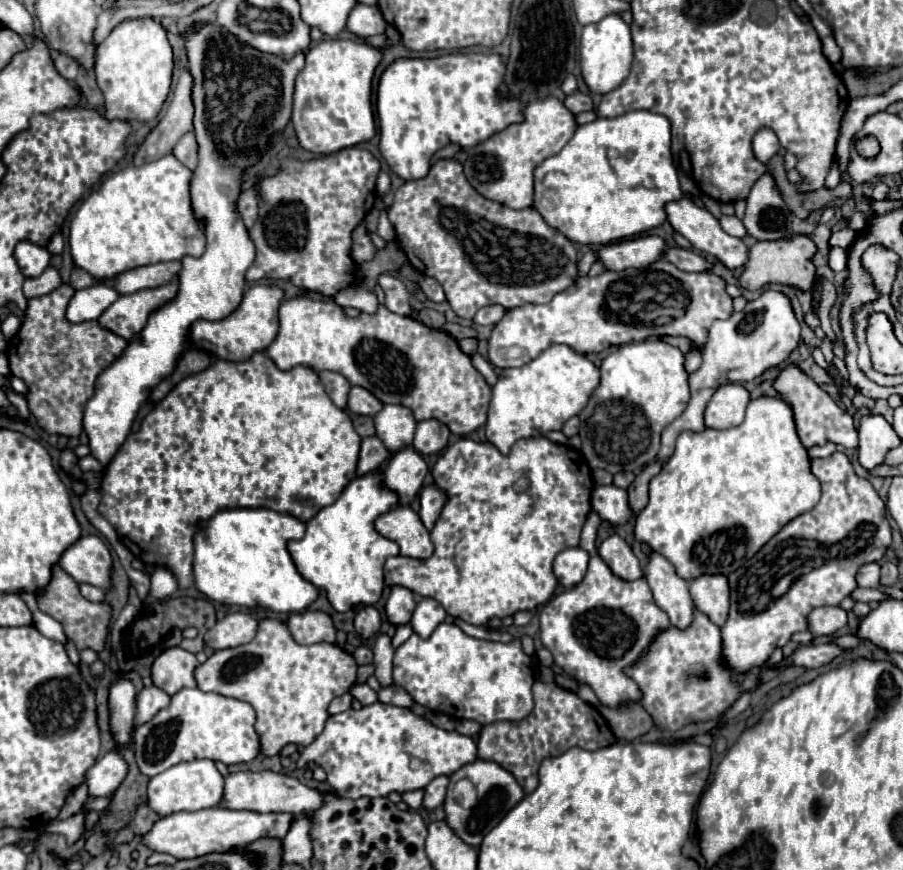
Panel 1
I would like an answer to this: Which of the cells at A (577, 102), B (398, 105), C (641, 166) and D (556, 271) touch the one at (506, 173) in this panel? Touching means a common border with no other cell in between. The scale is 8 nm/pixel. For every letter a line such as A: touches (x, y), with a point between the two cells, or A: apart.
A: touches (567, 109)
B: touches (500, 129)
C: touches (545, 159)
D: touches (487, 197)

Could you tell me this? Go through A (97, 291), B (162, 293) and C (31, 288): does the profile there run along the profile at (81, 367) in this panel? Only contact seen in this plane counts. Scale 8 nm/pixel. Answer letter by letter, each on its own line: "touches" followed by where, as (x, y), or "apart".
A: touches (71, 321)
B: touches (112, 331)
C: touches (46, 294)

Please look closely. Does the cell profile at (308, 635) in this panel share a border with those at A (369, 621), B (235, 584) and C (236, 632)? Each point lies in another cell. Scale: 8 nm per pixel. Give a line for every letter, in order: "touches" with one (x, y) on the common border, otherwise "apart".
A: apart
B: touches (299, 611)
C: apart

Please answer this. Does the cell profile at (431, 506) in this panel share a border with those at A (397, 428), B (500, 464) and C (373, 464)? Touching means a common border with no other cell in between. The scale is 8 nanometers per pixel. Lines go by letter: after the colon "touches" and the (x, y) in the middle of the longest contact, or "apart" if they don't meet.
A: apart
B: touches (443, 505)
C: apart

